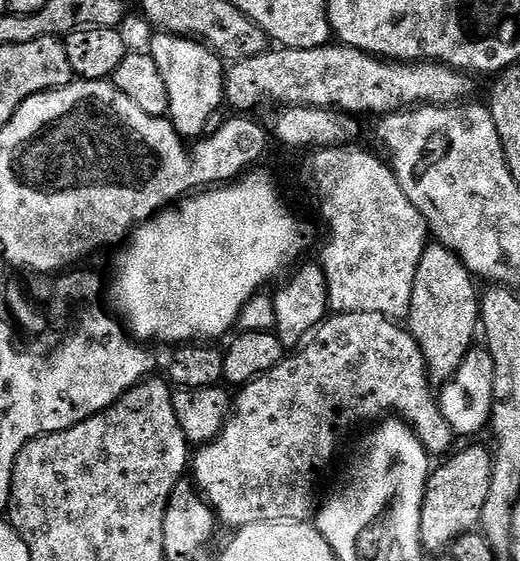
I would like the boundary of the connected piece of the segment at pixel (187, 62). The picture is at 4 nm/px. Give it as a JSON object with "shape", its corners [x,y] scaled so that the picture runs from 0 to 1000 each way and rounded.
{"shape":[[[300,57],[296,64],[287,93],[302,112],[302,121],[310,125],[310,135],[317,139],[317,157],[325,162],[325,212],[352,246],[388,246],[402,230],[398,214],[433,187],[433,111],[387,73],[342,66],[338,59]]]}

